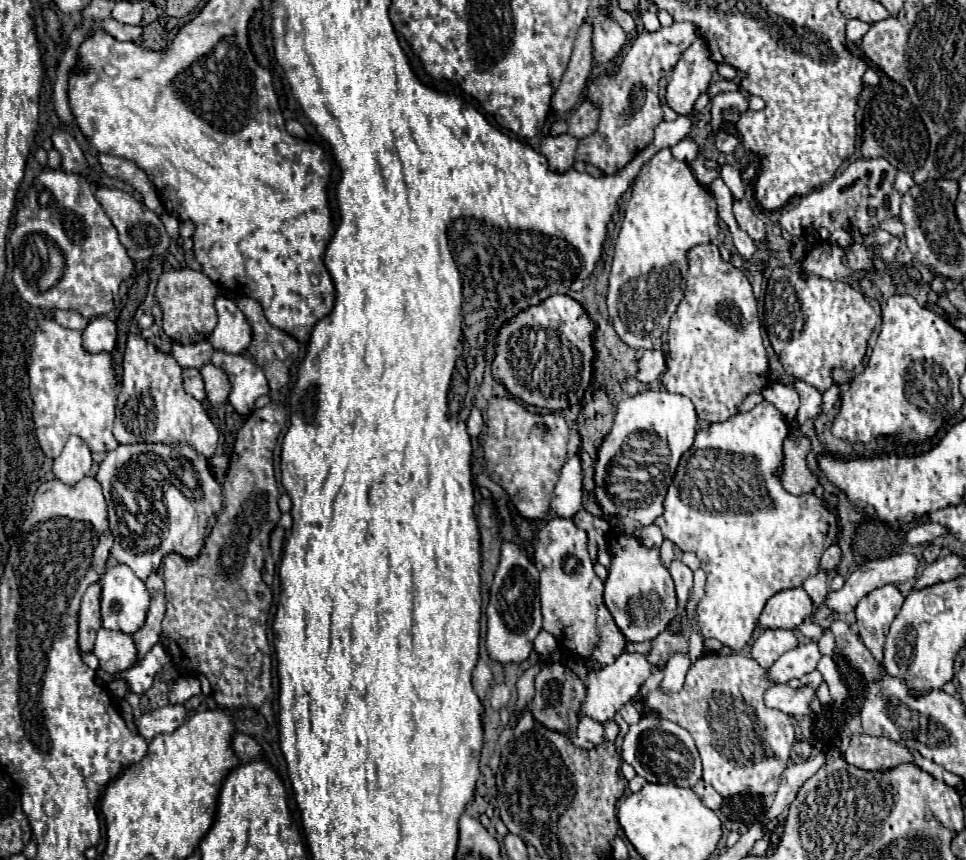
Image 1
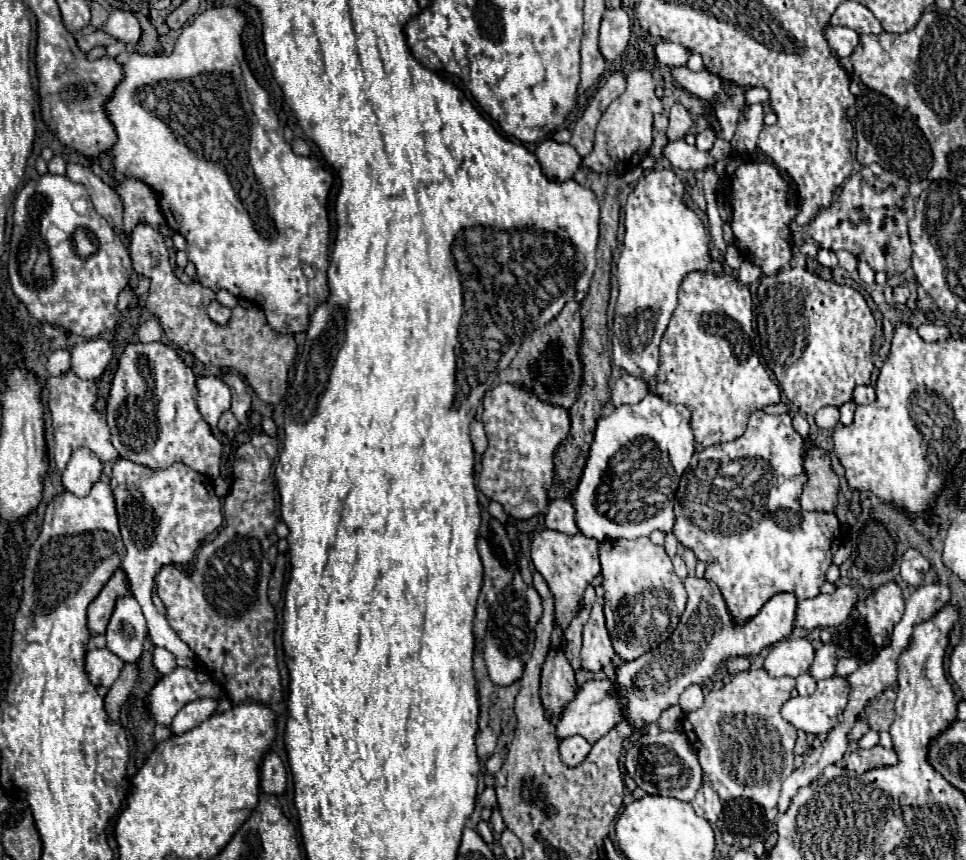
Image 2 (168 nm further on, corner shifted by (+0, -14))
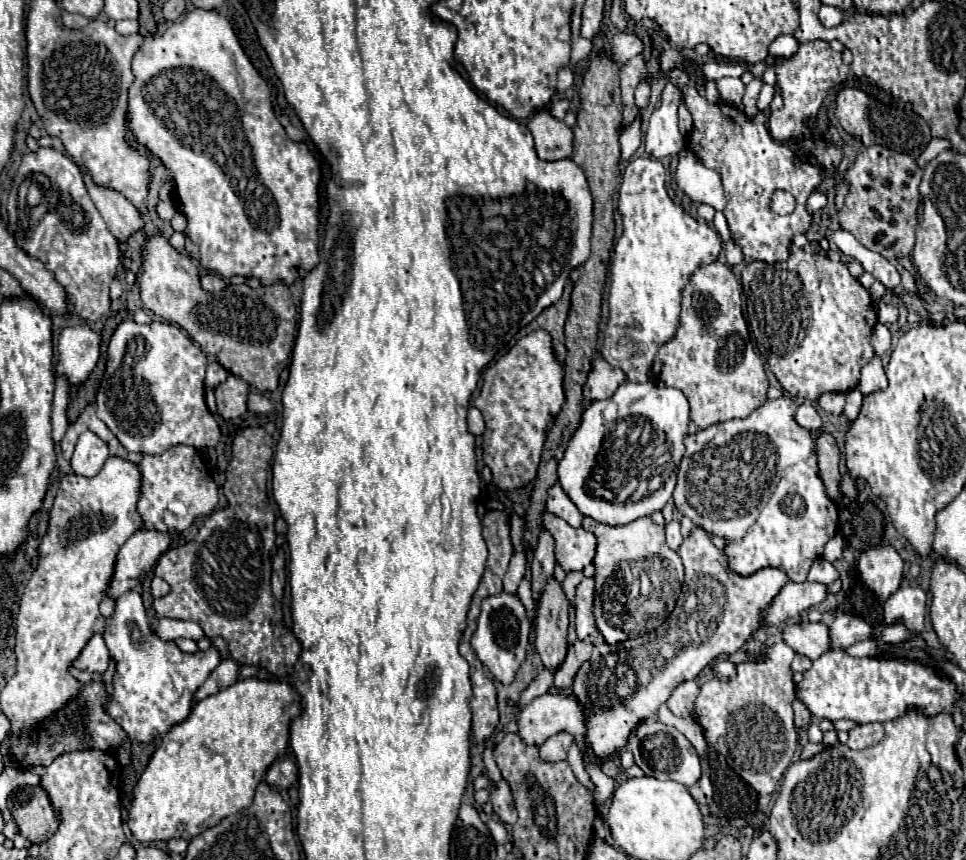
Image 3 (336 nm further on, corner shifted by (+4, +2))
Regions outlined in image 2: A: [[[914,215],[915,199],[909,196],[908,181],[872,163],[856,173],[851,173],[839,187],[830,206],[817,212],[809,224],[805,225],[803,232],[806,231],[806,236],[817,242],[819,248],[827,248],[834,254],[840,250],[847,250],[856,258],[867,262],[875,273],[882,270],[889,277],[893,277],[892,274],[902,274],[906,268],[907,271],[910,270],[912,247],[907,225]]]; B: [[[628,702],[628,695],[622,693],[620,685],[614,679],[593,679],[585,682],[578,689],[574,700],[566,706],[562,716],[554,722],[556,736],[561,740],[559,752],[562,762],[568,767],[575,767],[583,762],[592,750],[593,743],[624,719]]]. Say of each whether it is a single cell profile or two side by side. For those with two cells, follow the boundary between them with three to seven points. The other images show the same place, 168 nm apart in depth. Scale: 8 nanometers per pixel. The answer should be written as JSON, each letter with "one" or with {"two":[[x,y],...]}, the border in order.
{"A":"one","B":{"two":[[561,741],[564,737],[578,734],[592,743]]}}

